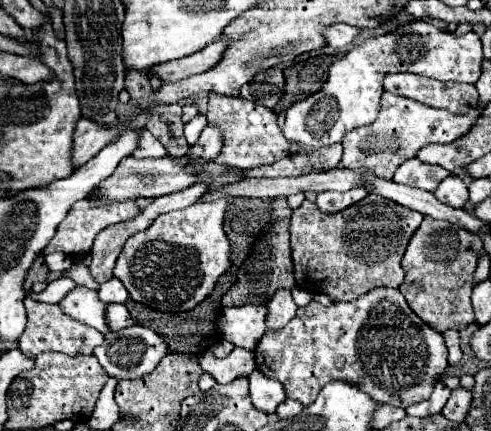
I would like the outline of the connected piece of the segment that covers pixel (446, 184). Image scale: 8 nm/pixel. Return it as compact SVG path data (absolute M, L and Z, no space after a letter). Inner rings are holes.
M449 175L445 181L441 181L441 185L433 191L433 195L451 207L463 207L465 201L469 199L467 187L457 175Z

